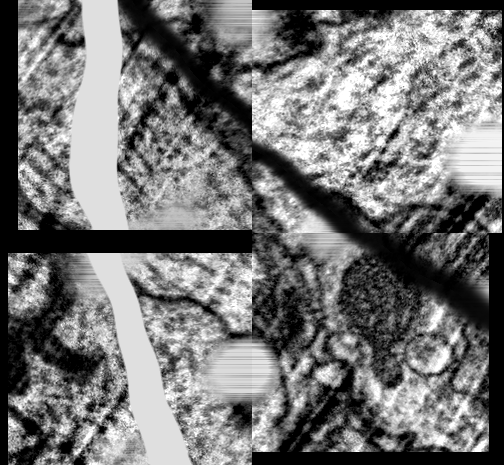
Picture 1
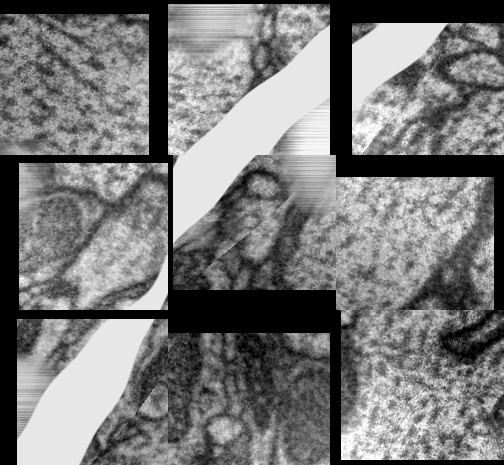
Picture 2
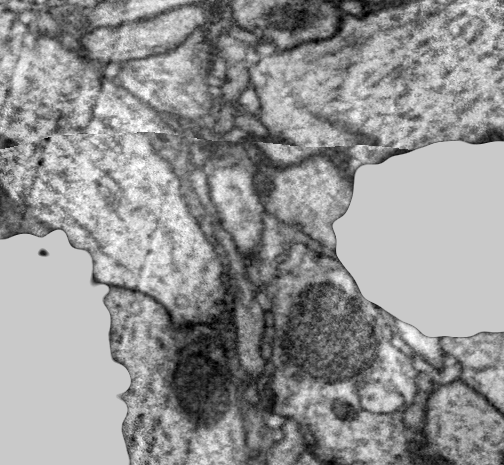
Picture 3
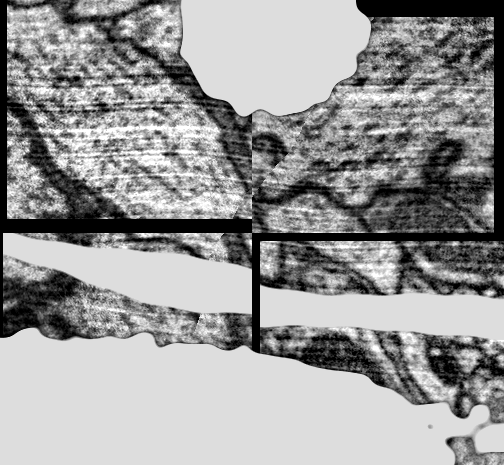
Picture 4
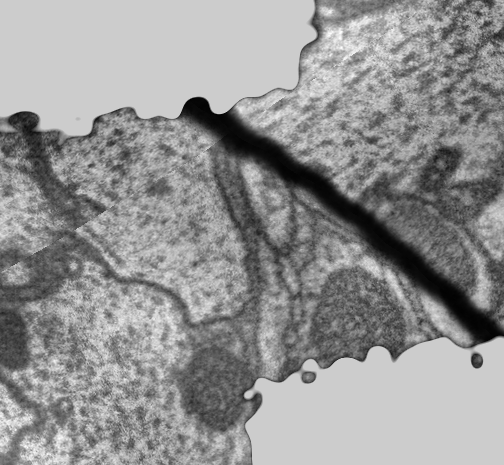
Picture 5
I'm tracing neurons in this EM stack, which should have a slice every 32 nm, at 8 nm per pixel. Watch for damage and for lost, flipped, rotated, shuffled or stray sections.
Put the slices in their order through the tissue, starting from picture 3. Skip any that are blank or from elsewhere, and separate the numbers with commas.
3, 5, 4, 1, 2

